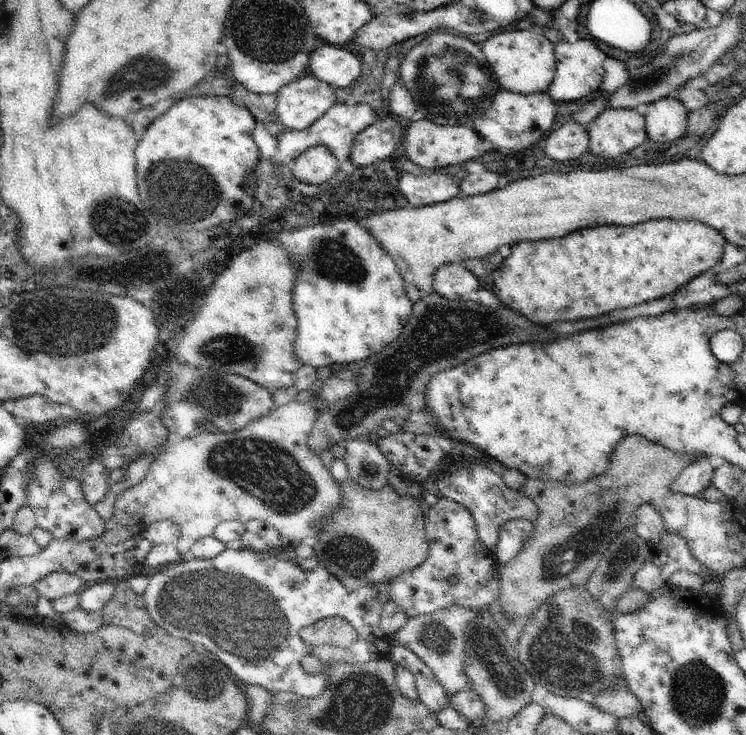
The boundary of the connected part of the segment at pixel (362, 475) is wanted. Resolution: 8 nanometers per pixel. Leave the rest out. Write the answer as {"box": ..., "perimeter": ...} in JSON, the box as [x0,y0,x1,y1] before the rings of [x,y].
{"box":[343,438,390,491],"perimeter":[[[352,438],[345,445],[343,461],[349,472],[348,478],[369,491],[379,491],[386,487],[390,465],[375,439]]]}

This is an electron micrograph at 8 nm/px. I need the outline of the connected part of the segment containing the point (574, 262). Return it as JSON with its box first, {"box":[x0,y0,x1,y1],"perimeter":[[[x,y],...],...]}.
{"box":[492,220,726,324],"perimeter":[[[648,220],[636,226],[604,224],[584,228],[562,240],[524,241],[512,246],[510,257],[492,273],[492,292],[502,305],[522,312],[534,324],[598,318],[612,310],[664,298],[686,284],[702,283],[709,270],[722,262],[726,242],[725,236],[710,225],[689,220]]]}

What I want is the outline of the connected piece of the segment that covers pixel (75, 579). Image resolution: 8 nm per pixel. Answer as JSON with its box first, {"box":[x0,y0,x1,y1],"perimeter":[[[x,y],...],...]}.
{"box":[34,571,88,601],"perimeter":[[[66,571],[49,572],[44,578],[37,580],[34,588],[40,596],[50,601],[80,593],[88,586],[88,582],[78,575]]]}

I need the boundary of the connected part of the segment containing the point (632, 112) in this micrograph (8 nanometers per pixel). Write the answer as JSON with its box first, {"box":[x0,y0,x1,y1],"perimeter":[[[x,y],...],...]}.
{"box":[589,106,646,158],"perimeter":[[[607,106],[589,125],[589,152],[600,158],[618,158],[646,142],[645,116],[636,109]]]}

